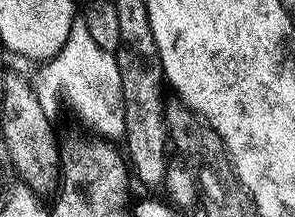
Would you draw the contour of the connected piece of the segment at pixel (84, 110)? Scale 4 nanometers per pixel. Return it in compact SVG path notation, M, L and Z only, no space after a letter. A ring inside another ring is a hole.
M82 20L72 24L65 48L61 48L55 58L48 58L38 70L39 75L34 75L33 85L37 100L41 100L41 108L45 108L47 114L54 115L59 101L63 101L89 129L99 133L96 135L115 140L115 137L123 134L125 112L119 65L115 63L112 51L97 48L93 36L89 36L89 28L85 28Z

